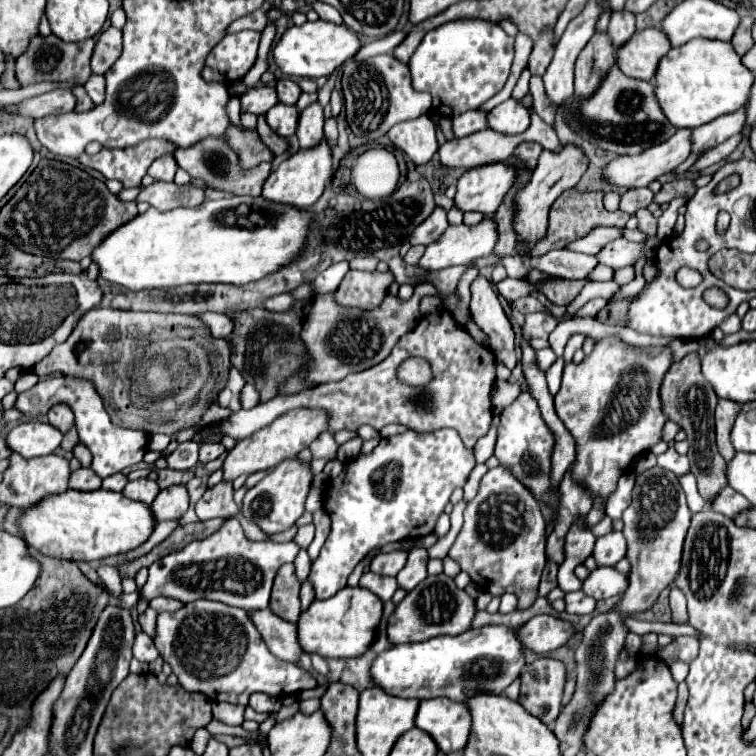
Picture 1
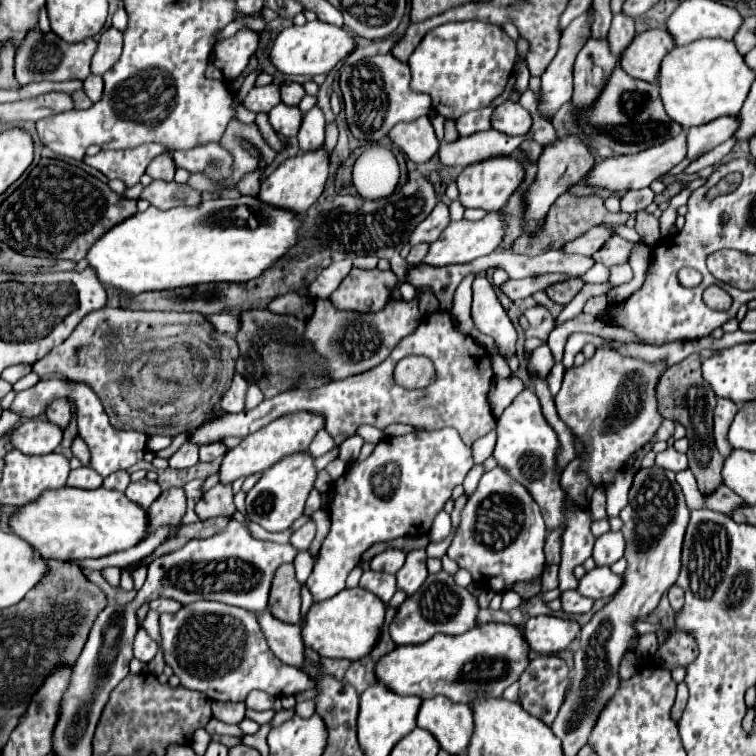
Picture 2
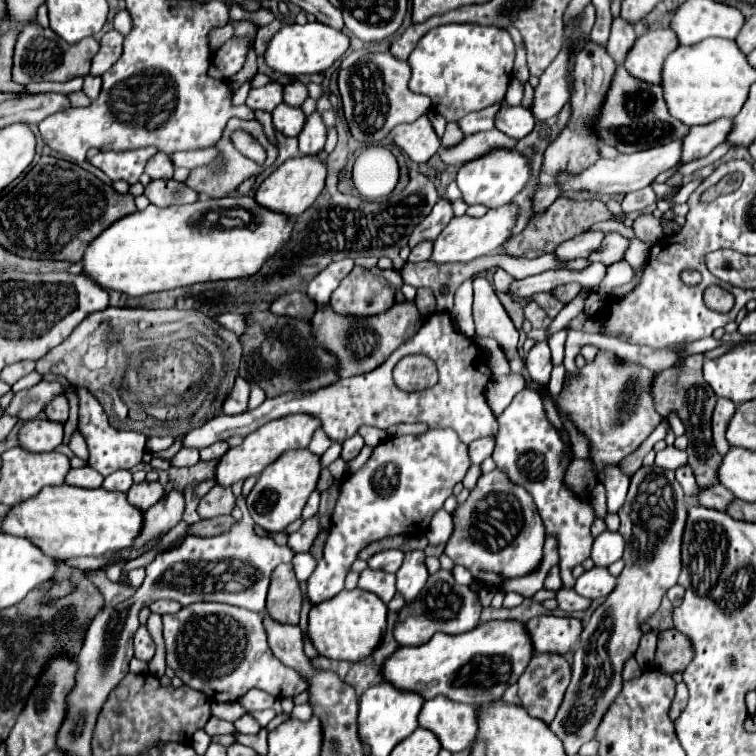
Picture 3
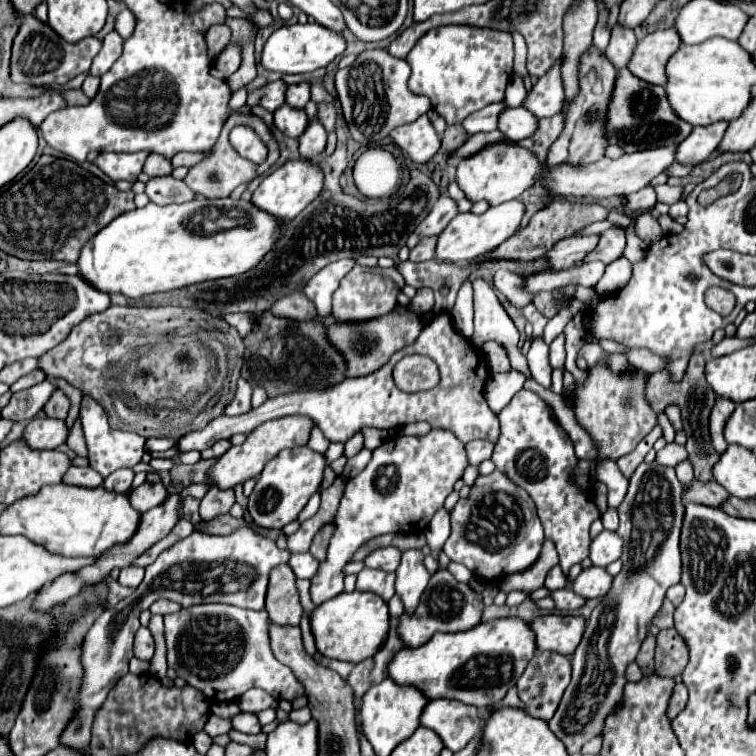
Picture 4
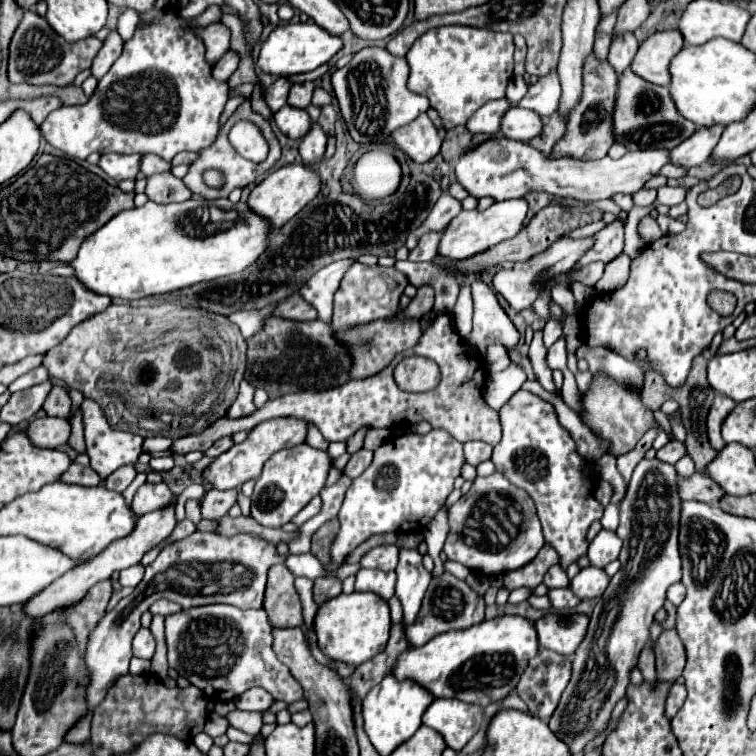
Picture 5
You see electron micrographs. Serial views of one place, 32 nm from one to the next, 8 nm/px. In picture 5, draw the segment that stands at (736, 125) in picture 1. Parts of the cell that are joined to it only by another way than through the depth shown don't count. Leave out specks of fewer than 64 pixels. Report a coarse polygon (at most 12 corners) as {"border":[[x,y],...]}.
{"border":[[722,126],[698,128],[670,150],[670,162],[694,168],[708,160]]}

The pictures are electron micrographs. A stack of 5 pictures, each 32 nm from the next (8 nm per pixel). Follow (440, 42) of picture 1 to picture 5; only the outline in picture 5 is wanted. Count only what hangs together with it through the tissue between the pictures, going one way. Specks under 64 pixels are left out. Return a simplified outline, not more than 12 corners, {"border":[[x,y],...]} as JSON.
{"border":[[440,26],[408,50],[408,88],[444,130],[504,98],[512,34]]}

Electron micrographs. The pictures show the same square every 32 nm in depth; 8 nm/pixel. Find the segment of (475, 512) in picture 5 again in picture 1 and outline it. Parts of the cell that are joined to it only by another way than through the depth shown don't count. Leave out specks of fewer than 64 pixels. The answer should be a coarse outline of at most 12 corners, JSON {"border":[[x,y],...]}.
{"border":[[506,468],[480,480],[448,556],[518,608],[538,596],[546,522]]}

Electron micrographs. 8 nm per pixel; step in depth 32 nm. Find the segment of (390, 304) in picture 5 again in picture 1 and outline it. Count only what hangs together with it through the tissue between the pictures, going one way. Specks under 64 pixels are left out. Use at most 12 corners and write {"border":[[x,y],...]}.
{"border":[[350,270],[334,298],[372,310],[384,302],[394,274]]}

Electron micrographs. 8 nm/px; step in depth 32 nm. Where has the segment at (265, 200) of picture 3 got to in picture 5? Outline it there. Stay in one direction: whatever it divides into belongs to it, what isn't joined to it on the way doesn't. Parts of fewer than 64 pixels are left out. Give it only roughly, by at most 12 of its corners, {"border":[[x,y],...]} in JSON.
{"border":[[288,164],[266,176],[248,208],[282,228],[320,190],[316,172]]}

